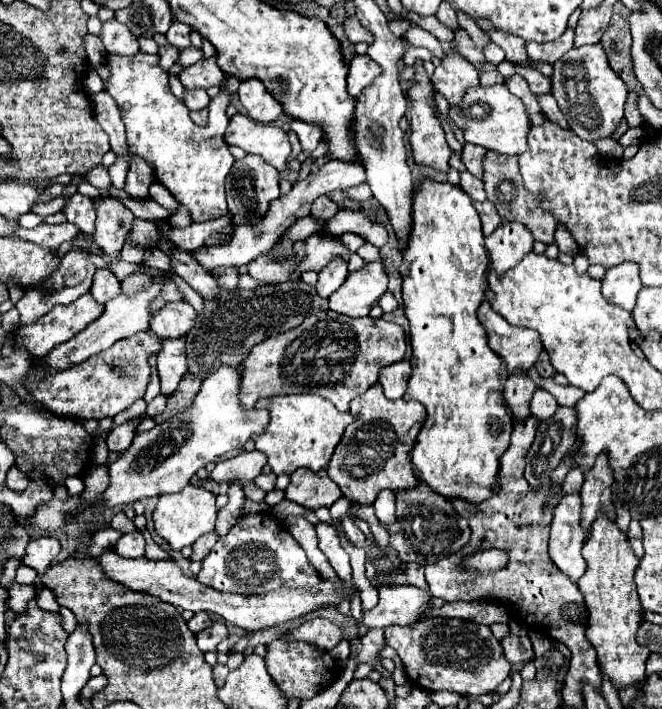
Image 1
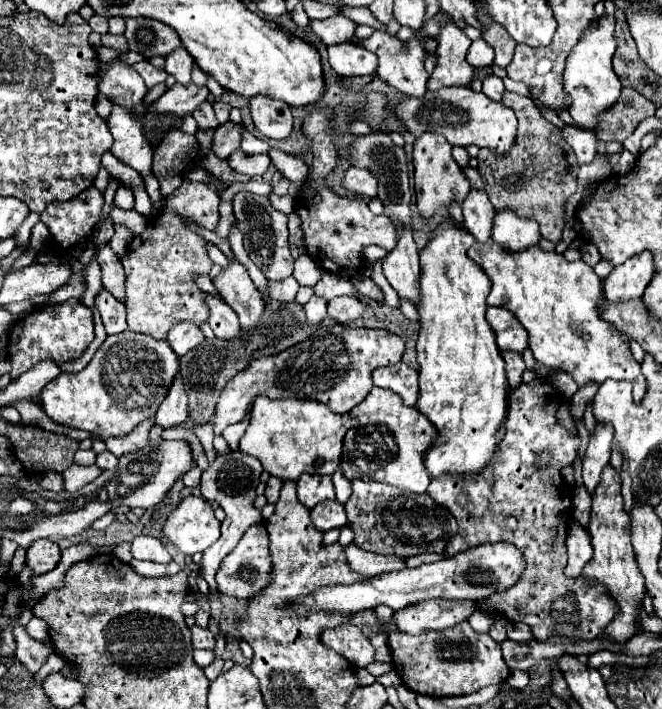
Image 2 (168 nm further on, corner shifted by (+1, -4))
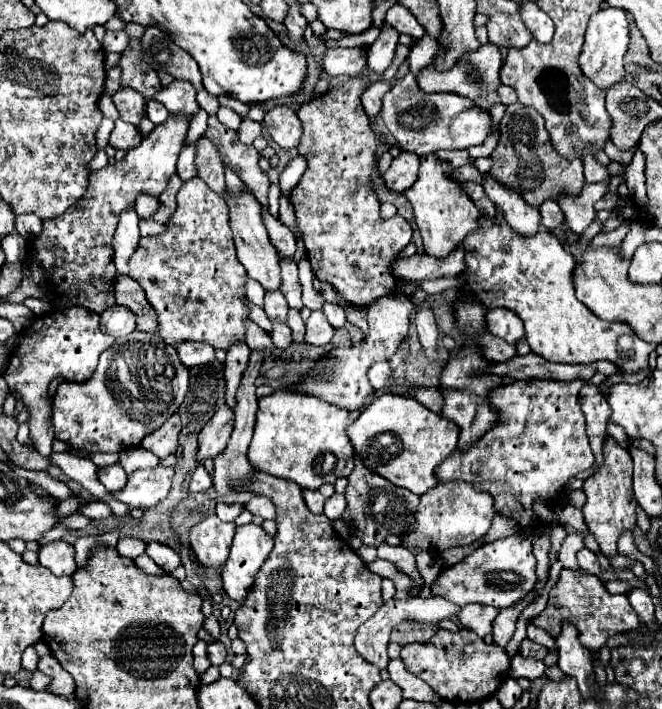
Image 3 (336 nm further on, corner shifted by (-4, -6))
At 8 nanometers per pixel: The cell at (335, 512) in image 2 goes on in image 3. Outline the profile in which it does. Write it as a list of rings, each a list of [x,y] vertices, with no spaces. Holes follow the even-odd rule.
[[[333,493],[331,499],[325,503],[325,515],[335,521],[343,515],[343,511],[345,511],[345,497],[339,493]]]

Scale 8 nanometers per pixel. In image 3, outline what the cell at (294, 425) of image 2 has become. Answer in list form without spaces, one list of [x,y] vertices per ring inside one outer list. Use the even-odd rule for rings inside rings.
[[[275,391],[259,399],[249,461],[273,477],[299,483],[303,489],[335,483],[339,477],[349,477],[353,471],[353,445],[345,433],[353,421],[353,413],[333,407],[319,397],[295,391]]]

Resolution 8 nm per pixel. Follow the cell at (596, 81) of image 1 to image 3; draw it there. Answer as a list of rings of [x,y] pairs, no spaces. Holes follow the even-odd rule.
[[[601,9],[599,13],[591,15],[589,19],[589,27],[585,33],[585,43],[583,43],[583,51],[579,55],[579,69],[583,71],[583,75],[595,83],[595,87],[599,87],[601,91],[611,89],[613,85],[623,81],[623,55],[627,51],[629,45],[629,21],[627,21],[627,13],[623,9]]]

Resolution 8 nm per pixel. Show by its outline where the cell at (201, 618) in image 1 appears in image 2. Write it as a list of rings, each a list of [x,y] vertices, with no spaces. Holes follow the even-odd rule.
[[[192,627],[192,645],[194,649],[208,649],[208,651],[214,651],[216,647],[216,639],[214,635],[208,631],[208,629],[202,629],[202,627]]]

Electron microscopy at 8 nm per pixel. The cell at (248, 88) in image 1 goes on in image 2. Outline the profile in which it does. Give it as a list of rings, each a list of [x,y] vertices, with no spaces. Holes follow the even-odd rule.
[[[252,97],[250,113],[256,129],[270,139],[286,139],[292,131],[290,105],[268,97]]]

